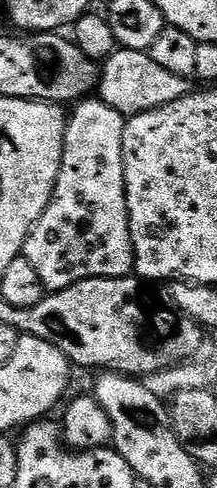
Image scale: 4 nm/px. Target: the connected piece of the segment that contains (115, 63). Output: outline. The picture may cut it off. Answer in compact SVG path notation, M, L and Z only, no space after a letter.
M118 48L100 66L99 101L125 116L144 114L147 110L157 110L174 100L182 100L193 93L192 78L183 78L169 72L157 64L147 50L126 50Z

